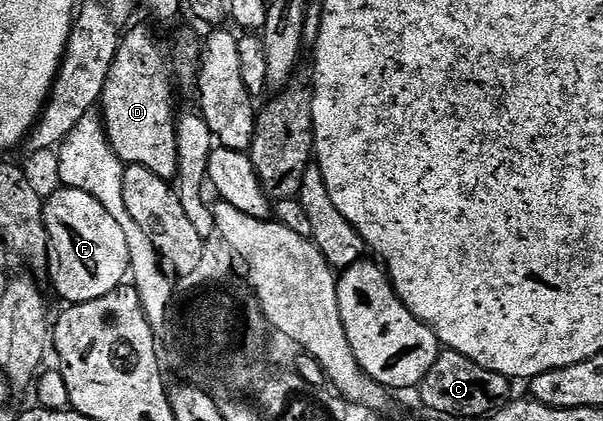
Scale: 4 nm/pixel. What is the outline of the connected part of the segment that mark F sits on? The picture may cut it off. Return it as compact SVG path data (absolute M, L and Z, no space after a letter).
M62 186L45 200L43 220L53 259L55 255L55 291L64 304L97 301L97 297L124 286L131 269L124 230L100 201L81 189Z

